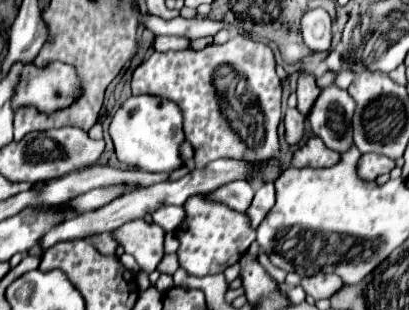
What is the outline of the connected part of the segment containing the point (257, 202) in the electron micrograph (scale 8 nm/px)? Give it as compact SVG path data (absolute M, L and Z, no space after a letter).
M263 183L257 193L255 193L255 199L247 211L251 223L253 223L253 229L263 221L263 217L267 215L267 211L275 205L275 187L273 183Z

